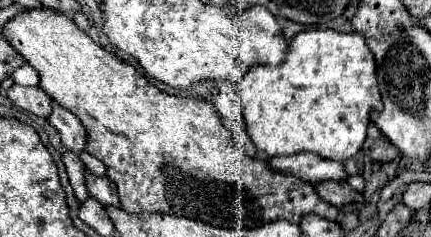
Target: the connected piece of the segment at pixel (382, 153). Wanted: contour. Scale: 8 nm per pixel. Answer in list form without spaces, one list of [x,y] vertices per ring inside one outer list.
[[[371,123],[367,129],[367,141],[363,143],[363,153],[369,155],[373,161],[387,163],[399,155],[399,149],[379,131],[375,123]]]

